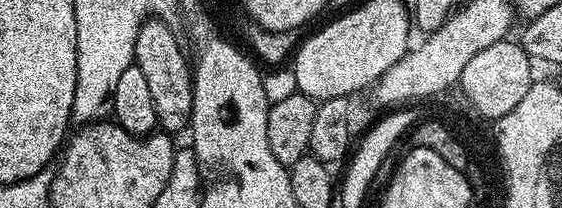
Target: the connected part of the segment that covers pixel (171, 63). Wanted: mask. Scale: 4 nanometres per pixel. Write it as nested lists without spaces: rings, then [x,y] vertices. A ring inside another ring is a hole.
[[[151,16],[142,22],[140,35],[136,35],[134,48],[134,64],[140,67],[144,74],[152,103],[156,106],[156,119],[159,126],[171,135],[185,130],[192,119],[192,99],[194,98],[194,74],[191,62],[186,62],[182,54],[182,45],[173,33],[171,22]]]

